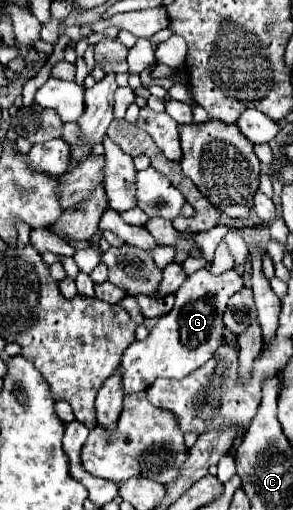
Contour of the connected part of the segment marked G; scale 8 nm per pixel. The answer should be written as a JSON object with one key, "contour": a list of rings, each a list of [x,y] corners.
{"contour":[[[207,268],[193,272],[183,286],[175,292],[175,306],[169,314],[161,316],[145,340],[135,340],[123,354],[123,386],[125,392],[147,390],[157,378],[185,378],[207,360],[211,360],[219,346],[225,342],[223,314],[229,298],[245,286],[243,276],[235,270],[213,274]]]}

